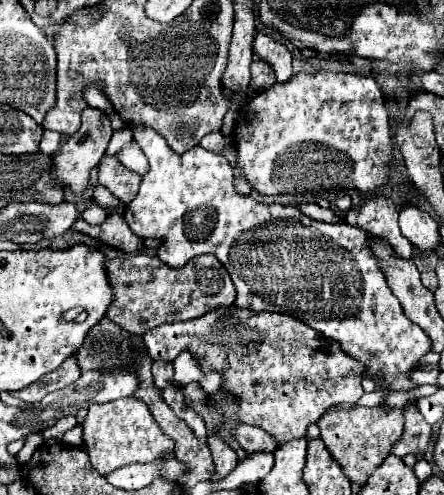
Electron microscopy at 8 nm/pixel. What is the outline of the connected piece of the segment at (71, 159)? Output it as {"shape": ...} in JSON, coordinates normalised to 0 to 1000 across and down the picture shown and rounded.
{"shape":[[[196,216],[187,224],[187,248],[182,261],[160,273],[142,297],[124,309],[124,345],[119,354],[133,362],[133,370],[142,370],[146,378],[155,378],[169,390],[187,390],[196,382],[196,366],[200,366],[200,345],[205,337],[218,337],[227,317],[236,313],[236,301],[245,293],[245,281],[255,273],[255,261],[245,253],[245,236],[209,216]]]}

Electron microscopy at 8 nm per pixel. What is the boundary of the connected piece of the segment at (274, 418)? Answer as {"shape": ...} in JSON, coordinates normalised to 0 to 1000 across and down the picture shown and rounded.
{"shape":[[[534,616],[489,620],[439,648],[358,657],[331,669],[322,677],[322,689],[340,725],[390,729],[408,709],[426,709],[439,725],[448,725],[457,754],[489,749],[502,762],[511,794],[525,798],[525,814],[534,814],[534,851],[588,863],[628,899],[655,887],[687,883],[691,863],[709,855],[709,846],[718,846],[741,822],[768,814],[804,814],[818,798],[813,770],[822,737],[782,717],[759,689],[732,685],[705,661],[646,632],[579,632],[570,624],[547,624]]]}

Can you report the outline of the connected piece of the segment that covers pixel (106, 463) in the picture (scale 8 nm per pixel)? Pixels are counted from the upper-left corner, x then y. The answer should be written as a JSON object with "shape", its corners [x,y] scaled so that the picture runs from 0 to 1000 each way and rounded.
{"shape":[[[304,802],[205,818],[187,851],[187,895],[196,903],[205,939],[227,960],[241,960],[291,935],[349,931],[394,907],[394,895],[358,867],[331,814]]]}

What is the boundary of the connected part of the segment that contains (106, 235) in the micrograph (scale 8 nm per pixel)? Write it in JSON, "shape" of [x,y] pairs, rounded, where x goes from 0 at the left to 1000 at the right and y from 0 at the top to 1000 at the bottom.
{"shape":[[[264,430],[245,434],[236,442],[236,451],[227,451],[227,455],[200,455],[187,442],[173,442],[164,451],[164,463],[218,483],[223,491],[232,491],[241,499],[255,499],[255,503],[268,503],[282,511],[309,511],[322,499],[318,483],[309,475],[295,475],[295,463],[286,459],[277,434],[264,434]]]}

